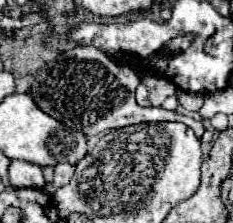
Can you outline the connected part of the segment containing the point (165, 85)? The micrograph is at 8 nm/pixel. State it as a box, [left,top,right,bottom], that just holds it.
[143,75,179,107]

